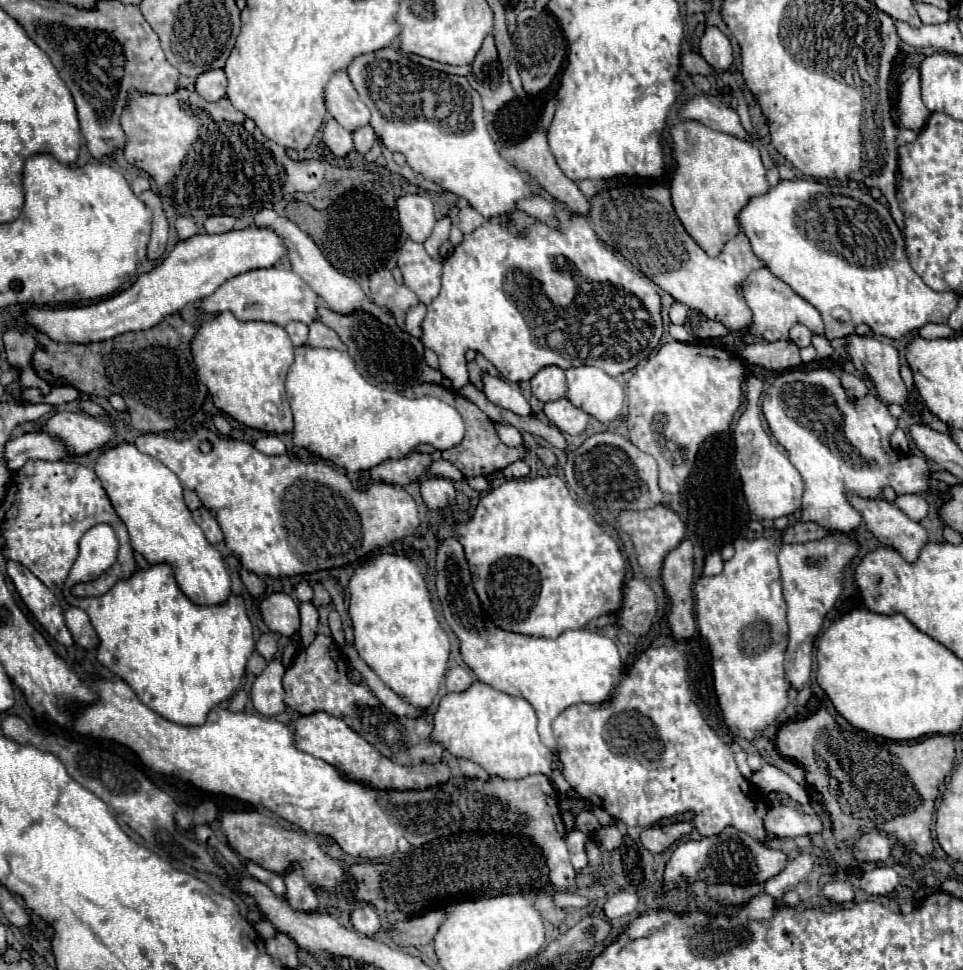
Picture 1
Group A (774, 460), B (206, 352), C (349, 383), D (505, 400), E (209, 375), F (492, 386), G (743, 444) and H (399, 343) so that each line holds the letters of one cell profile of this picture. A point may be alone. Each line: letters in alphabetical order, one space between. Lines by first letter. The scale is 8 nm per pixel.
A G
B E
C
D F
H

